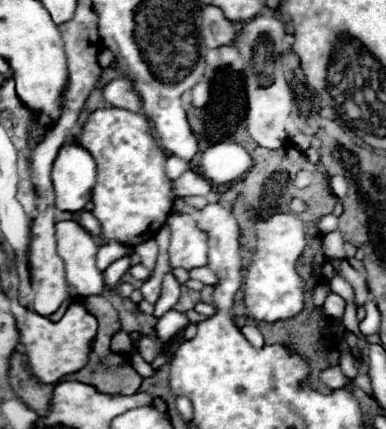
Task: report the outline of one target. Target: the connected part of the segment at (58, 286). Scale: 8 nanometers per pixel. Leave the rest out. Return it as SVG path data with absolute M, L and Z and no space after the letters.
M37 215L37 219L33 219L33 229L37 231L31 231L31 249L29 249L29 267L33 271L33 289L35 289L35 301L33 301L33 309L43 315L43 317L49 317L53 311L59 309L59 305L69 297L69 285L65 281L65 271L63 271L63 263L57 255L57 249L55 249L55 241L53 241L53 225L55 225L55 215Z

